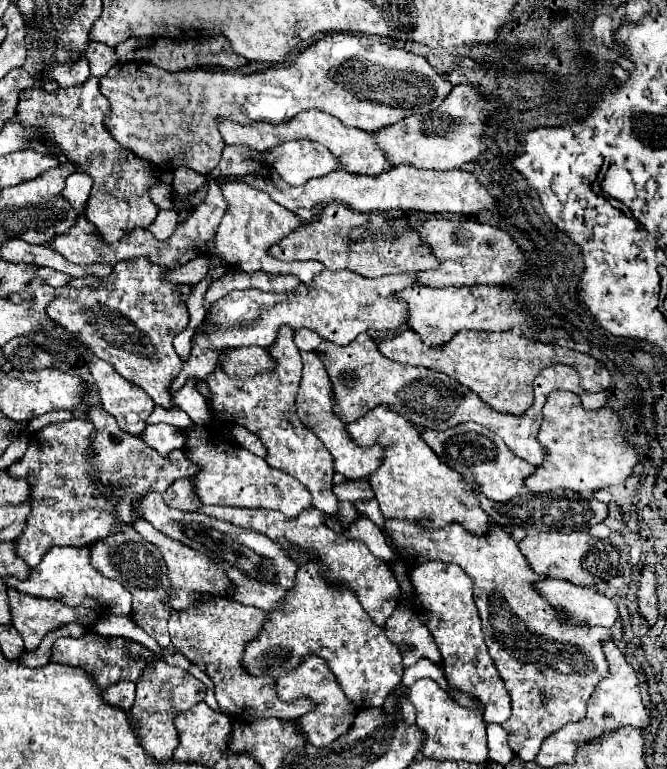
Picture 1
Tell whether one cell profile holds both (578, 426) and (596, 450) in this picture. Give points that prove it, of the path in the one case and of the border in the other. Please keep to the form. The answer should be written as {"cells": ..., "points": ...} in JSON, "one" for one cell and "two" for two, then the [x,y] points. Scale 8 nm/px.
{"cells":"one","points":[[578,440]]}

